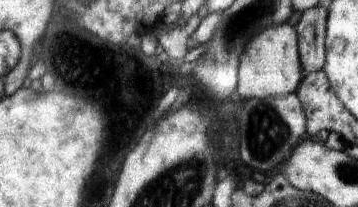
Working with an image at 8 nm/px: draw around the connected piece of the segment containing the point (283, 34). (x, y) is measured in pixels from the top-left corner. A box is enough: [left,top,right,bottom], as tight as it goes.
[237,22,303,98]

